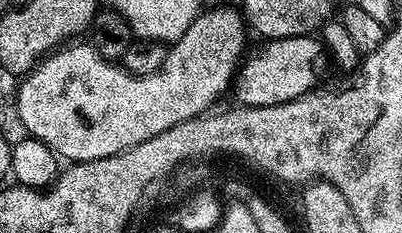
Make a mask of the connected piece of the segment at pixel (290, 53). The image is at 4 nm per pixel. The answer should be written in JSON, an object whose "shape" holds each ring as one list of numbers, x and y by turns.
{"shape":[[313,35,293,36,283,40,266,40,263,45,241,61,232,81,232,96,234,92,239,105,247,108,276,106,319,87,318,79,325,74,328,65,328,53,321,39]]}

